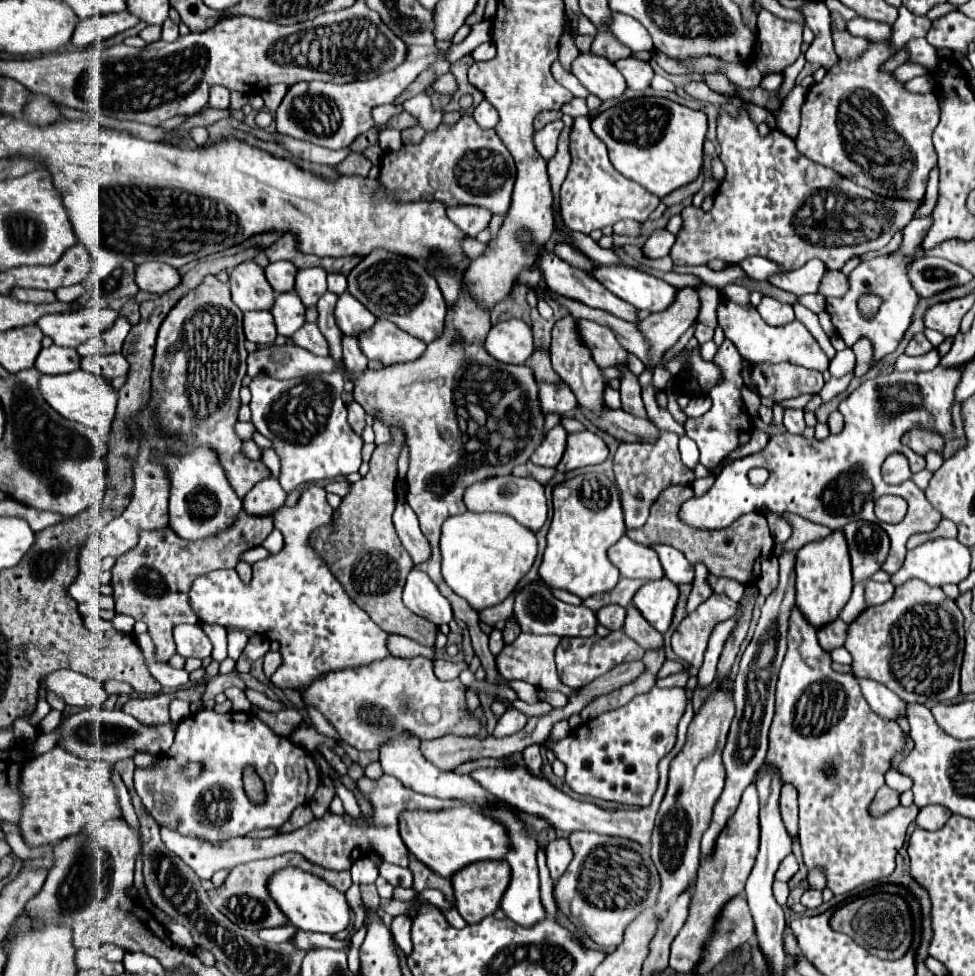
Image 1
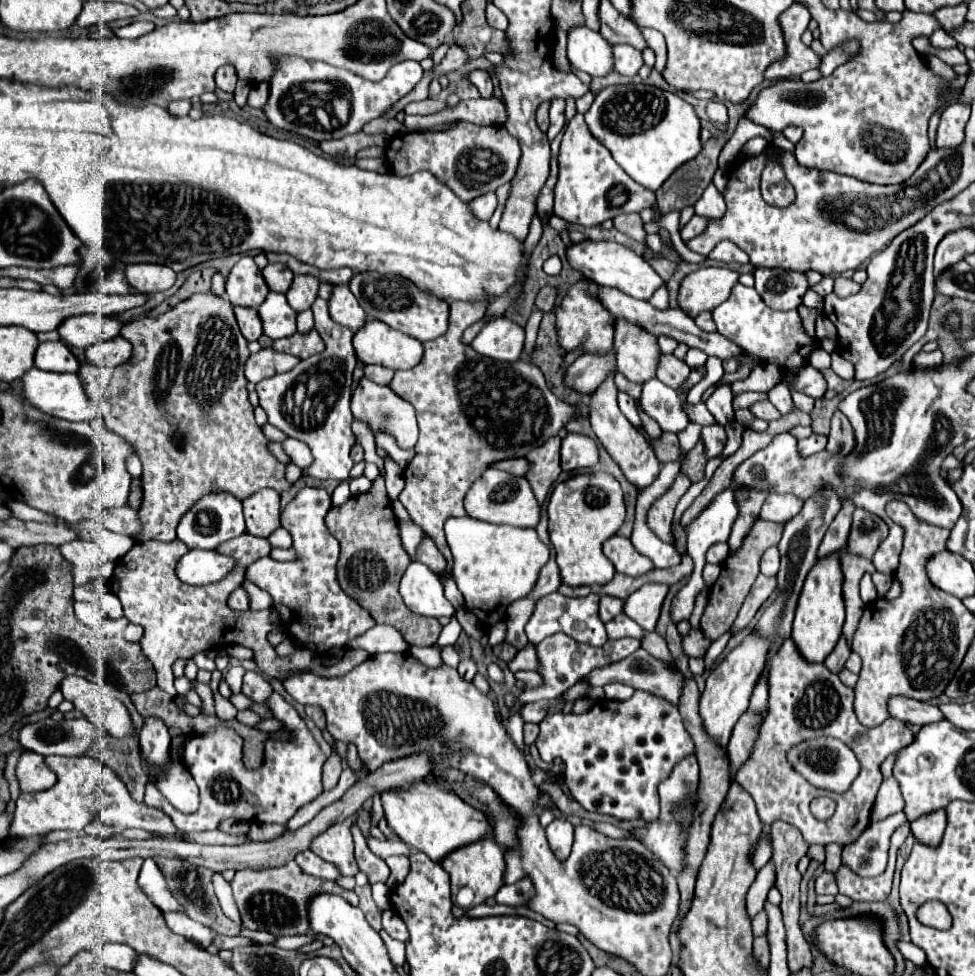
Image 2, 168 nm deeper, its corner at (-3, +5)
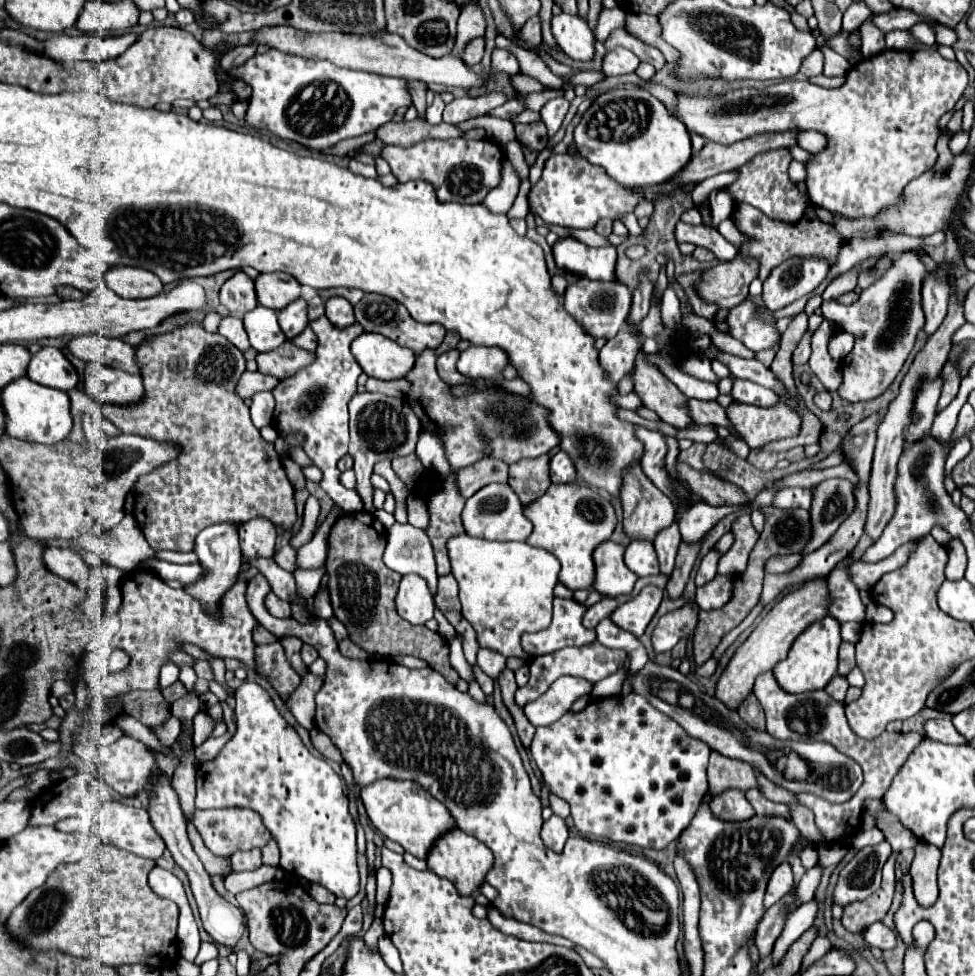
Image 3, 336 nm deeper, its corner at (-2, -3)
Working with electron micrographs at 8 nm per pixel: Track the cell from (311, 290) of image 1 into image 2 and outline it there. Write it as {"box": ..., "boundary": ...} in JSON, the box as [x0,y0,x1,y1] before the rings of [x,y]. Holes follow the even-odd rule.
{"box":[285,275,319,313],"boundary":[[[295,275],[293,285],[285,295],[289,305],[299,313],[313,305],[313,301],[317,299],[317,291],[319,291],[319,283],[317,279],[313,279],[313,275]]]}

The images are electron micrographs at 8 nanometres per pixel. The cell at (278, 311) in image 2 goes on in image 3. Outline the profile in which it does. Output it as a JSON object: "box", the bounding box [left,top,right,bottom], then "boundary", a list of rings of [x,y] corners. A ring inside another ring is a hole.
{"box":[244,305,286,353],"boundary":[[[262,305],[244,315],[244,329],[248,333],[252,349],[256,349],[258,353],[272,351],[272,347],[276,349],[286,341],[276,317],[276,311]]]}

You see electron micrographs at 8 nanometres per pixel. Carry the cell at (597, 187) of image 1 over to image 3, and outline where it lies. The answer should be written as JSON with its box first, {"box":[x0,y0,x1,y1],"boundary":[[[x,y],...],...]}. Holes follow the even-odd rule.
{"box":[528,153,640,229],"boundary":[[[562,153],[552,155],[546,161],[540,181],[532,185],[528,193],[528,207],[532,215],[538,215],[546,223],[576,229],[592,229],[602,217],[616,219],[622,213],[632,213],[640,199],[640,195],[630,193],[628,189],[612,181],[602,167],[588,163],[580,155],[570,157],[568,153]]]}

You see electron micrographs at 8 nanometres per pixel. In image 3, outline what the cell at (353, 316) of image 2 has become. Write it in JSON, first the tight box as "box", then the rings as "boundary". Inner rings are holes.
{"box":[326,295,354,329],"boundary":[[[334,295],[332,299],[326,301],[326,317],[340,329],[354,323],[352,305],[344,297],[338,297],[338,295]]]}

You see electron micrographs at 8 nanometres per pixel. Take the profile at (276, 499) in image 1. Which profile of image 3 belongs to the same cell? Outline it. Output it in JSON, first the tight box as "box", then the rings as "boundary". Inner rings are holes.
{"box":[238,517,276,563],"boundary":[[[264,517],[250,519],[238,531],[240,535],[240,551],[242,563],[248,563],[258,557],[274,557],[274,543],[276,543],[276,527]]]}

